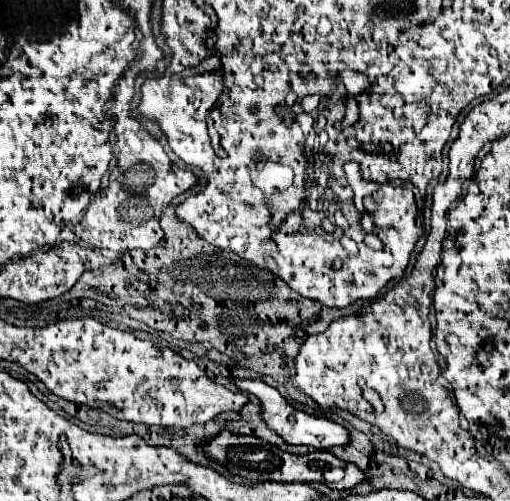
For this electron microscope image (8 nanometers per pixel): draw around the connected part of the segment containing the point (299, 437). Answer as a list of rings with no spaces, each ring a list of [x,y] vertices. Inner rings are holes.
[[[233,379],[233,383],[245,391],[245,393],[253,393],[255,397],[259,397],[261,401],[261,407],[263,407],[263,419],[265,423],[279,435],[283,437],[285,443],[289,445],[307,445],[307,447],[313,447],[317,451],[329,451],[333,447],[343,447],[351,441],[349,437],[349,431],[331,421],[331,419],[325,419],[325,417],[313,417],[313,415],[307,415],[295,407],[291,407],[287,403],[287,399],[281,397],[281,393],[275,389],[275,387],[269,387],[267,383],[263,383],[261,379]]]

